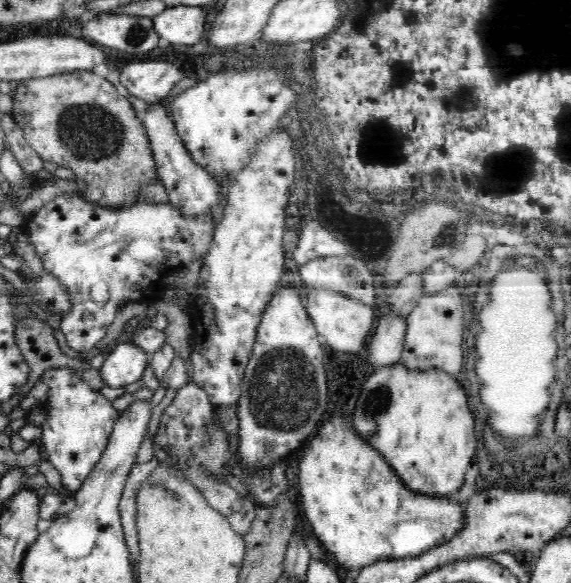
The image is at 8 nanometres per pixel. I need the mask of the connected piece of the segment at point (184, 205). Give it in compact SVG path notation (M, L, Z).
M151 103L146 112L138 114L147 129L148 139L151 141L152 155L156 164L160 180L167 189L170 203L182 218L197 218L209 216L211 208L219 202L223 195L223 184L213 180L213 175L202 170L190 158L185 146L178 138L174 124L170 120L170 112L166 103Z

